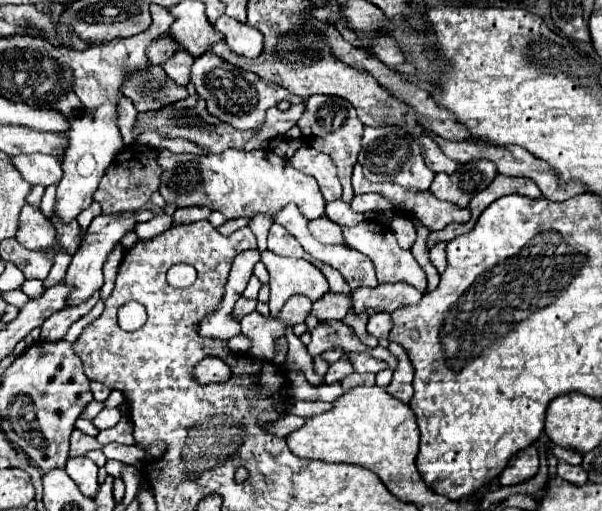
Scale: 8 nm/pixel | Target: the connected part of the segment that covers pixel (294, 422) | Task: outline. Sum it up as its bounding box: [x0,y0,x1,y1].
[266,415,304,437]

